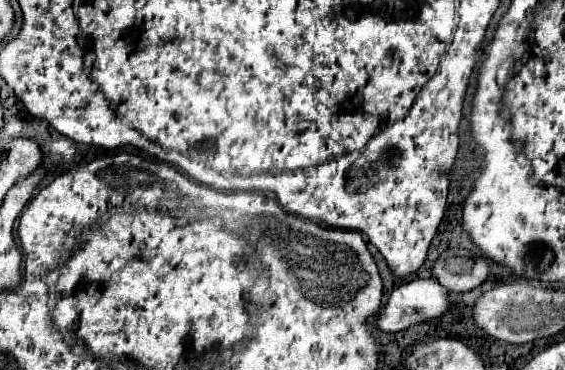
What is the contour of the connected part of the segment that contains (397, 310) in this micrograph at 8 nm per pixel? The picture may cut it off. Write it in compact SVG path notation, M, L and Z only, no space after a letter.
M413 279L409 283L403 283L399 285L385 309L381 309L379 317L377 317L377 327L383 329L383 331L403 331L403 329L409 329L411 325L419 325L419 323L427 323L431 319L439 319L441 315L445 315L447 311L453 309L453 303L449 301L449 291L437 281L437 279Z

